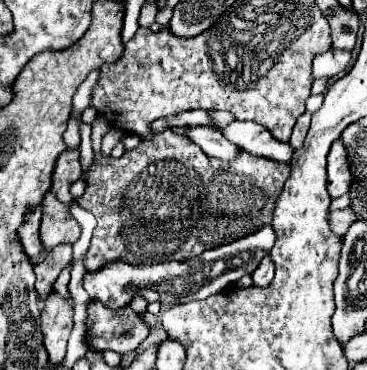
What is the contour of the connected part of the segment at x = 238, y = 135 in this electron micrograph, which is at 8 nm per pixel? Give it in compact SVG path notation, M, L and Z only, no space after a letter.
M235 120L225 130L221 130L231 142L239 148L251 152L253 156L265 156L277 162L289 162L293 148L289 144L277 142L265 126L257 126L255 122L239 122Z

